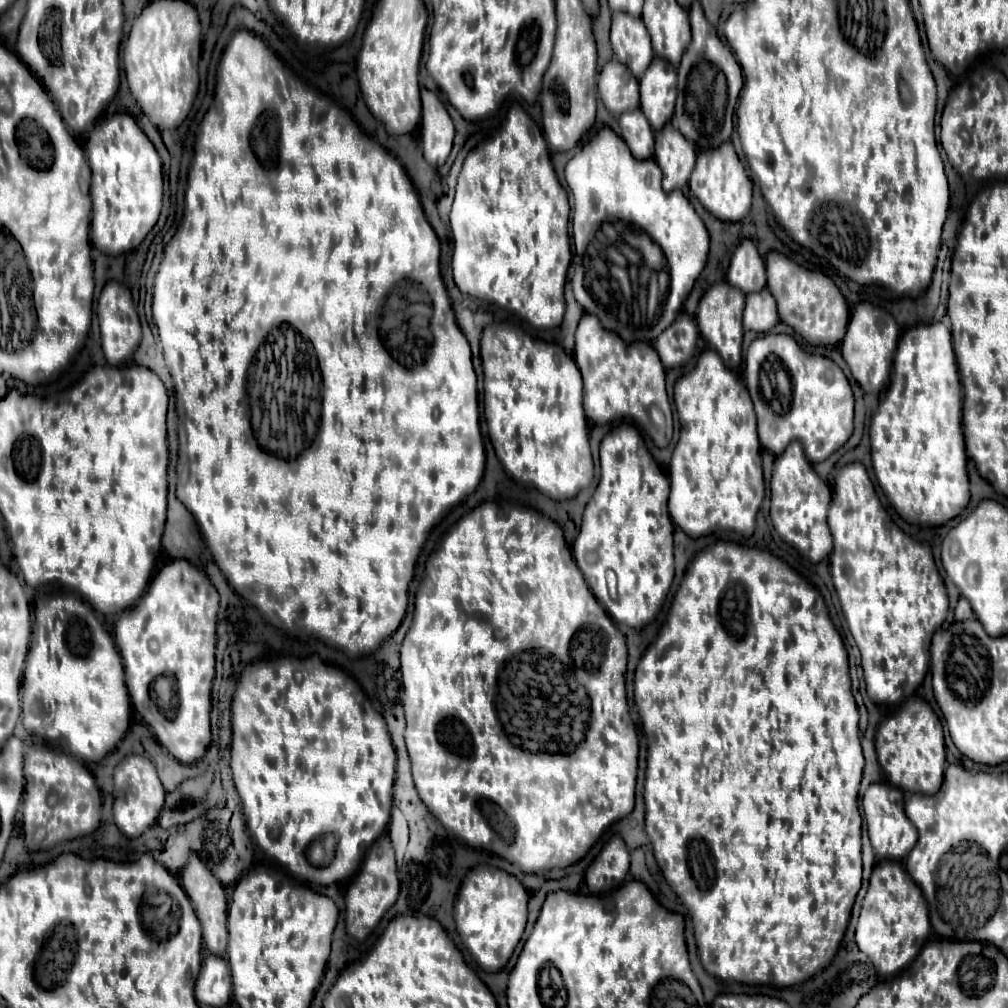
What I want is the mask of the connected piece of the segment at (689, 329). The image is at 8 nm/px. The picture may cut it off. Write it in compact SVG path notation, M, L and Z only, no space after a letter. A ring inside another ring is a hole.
M679 313L679 319L663 331L655 341L655 351L659 353L665 367L685 365L697 347L699 331L695 327L695 319L687 313Z

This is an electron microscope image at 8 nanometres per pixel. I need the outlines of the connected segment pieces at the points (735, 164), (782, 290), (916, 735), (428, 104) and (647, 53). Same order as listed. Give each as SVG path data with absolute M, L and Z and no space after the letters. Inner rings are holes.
M731 141L723 143L723 147L715 147L715 151L699 151L697 165L689 179L691 193L703 203L703 207L723 221L741 221L751 209L751 193L753 185L747 177Z
M777 251L767 253L765 267L767 267L767 287L777 299L781 321L791 325L811 345L841 343L847 321L849 321L849 307L845 297L837 289L837 285L827 275L809 271Z
M911 697L905 703L897 707L895 713L885 717L875 733L875 749L879 763L885 771L885 777L895 787L901 787L911 793L935 793L943 783L943 771L945 771L945 743L943 743L943 725L937 713L931 709L929 703L921 697Z
M421 89L421 103L423 103L423 117L421 117L421 136L423 157L427 163L441 167L453 145L453 121L441 103L441 99L429 91Z
M623 11L613 13L611 45L617 61L625 63L637 79L653 59L651 37L647 35L647 27L643 27L641 17L631 19L631 15L623 15Z

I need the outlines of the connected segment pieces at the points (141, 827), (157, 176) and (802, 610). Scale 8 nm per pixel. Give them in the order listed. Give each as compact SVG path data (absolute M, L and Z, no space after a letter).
M143 755L123 757L113 771L113 789L115 789L113 791L115 823L127 837L139 837L145 829L149 829L153 823L157 823L159 811L161 811L163 799L165 799L165 789L159 781L155 765L147 757L143 757Z
M117 113L91 129L85 153L93 171L91 243L107 255L137 249L161 213L163 175L157 149L129 113Z
M717 541L699 551L689 563L665 625L637 663L633 689L647 739L645 831L667 883L691 915L703 967L719 979L733 979L749 985L763 983L791 987L813 977L831 963L845 935L861 887L861 813L857 793L863 771L863 753L857 727L859 711L851 693L847 651L829 619L821 593L769 551Z

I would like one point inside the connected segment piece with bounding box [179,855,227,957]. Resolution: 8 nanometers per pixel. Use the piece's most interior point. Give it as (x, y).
(206, 893)

